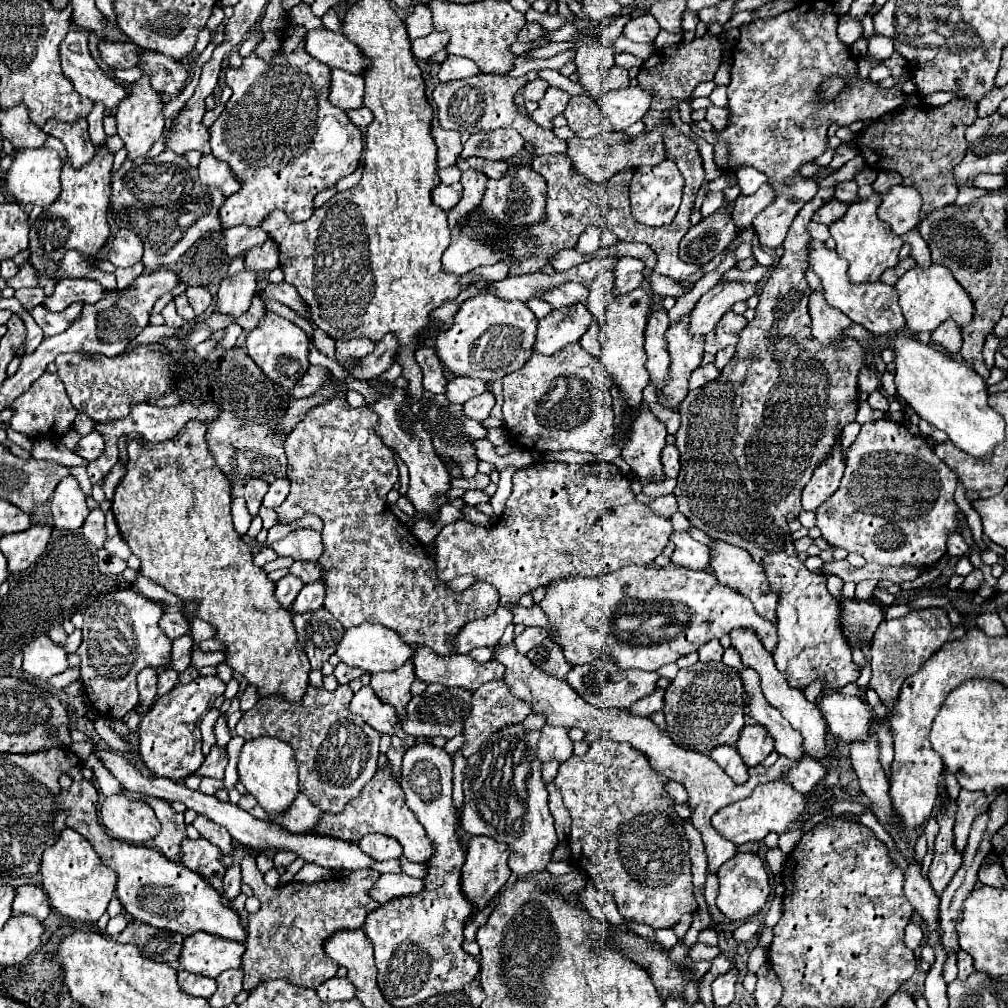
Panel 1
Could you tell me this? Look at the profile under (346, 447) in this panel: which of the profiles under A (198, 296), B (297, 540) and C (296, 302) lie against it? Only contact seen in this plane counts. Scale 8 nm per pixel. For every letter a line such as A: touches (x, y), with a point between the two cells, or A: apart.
A: apart
B: touches (322, 546)
C: apart

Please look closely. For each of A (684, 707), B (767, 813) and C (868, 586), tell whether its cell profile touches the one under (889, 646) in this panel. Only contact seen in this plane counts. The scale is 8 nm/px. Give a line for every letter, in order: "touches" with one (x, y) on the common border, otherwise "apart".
A: apart
B: apart
C: apart

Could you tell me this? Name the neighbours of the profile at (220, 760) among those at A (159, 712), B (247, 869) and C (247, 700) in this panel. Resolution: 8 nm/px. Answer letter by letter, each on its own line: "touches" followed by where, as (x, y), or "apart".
A: touches (201, 765)
B: apart
C: apart

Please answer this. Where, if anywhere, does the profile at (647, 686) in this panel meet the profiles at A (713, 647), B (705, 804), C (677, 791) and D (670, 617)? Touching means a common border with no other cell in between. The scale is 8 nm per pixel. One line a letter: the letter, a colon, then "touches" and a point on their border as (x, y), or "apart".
A: apart
B: touches (580, 695)
C: apart
D: touches (633, 669)

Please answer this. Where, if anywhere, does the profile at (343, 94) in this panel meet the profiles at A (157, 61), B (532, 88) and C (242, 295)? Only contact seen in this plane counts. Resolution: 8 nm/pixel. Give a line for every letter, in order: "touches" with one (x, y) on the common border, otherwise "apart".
A: apart
B: apart
C: apart

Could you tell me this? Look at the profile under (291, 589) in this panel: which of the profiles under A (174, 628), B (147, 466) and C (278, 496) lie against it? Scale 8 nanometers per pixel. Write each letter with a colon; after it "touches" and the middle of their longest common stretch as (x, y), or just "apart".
A: apart
B: touches (278, 600)
C: apart

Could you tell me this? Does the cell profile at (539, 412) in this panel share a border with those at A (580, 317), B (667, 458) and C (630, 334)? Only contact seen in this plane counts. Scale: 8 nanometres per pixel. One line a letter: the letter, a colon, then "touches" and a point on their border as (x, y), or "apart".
A: touches (556, 352)
B: apart
C: touches (605, 368)

